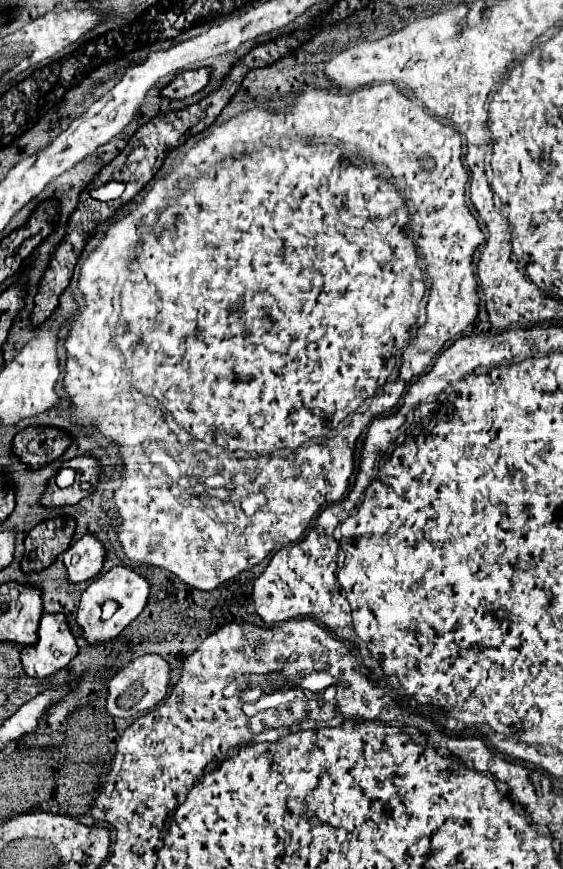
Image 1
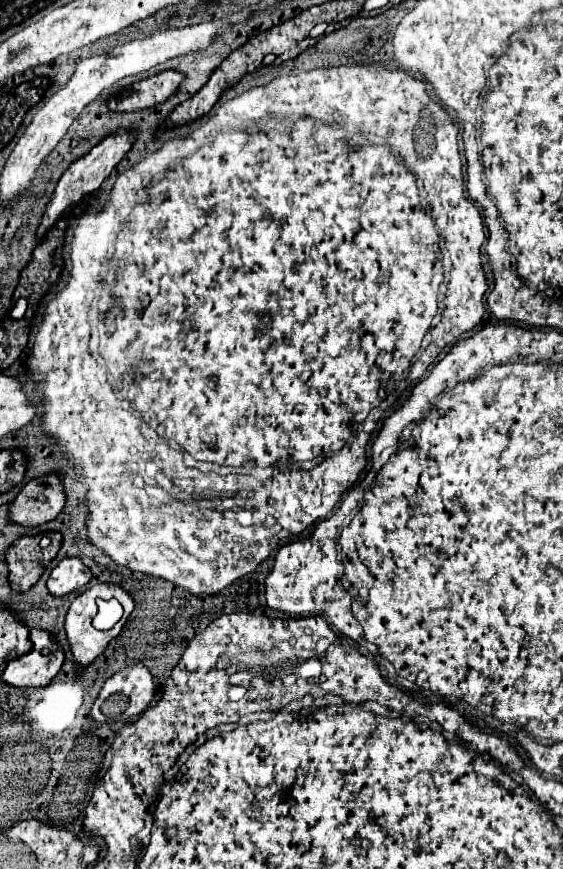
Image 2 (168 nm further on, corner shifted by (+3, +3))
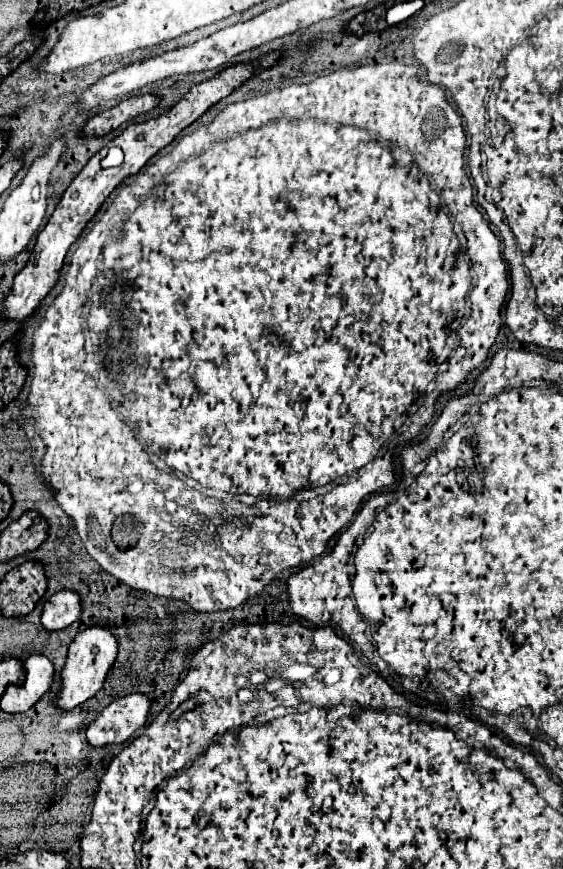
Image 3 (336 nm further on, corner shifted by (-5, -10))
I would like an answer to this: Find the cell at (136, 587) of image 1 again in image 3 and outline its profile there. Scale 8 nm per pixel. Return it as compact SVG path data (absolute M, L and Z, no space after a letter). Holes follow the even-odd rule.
M91 626L91 628L81 630L69 646L67 662L61 672L61 692L53 698L55 706L59 710L73 710L79 704L87 702L91 696L95 696L101 690L115 656L117 656L117 640L113 638L109 628Z

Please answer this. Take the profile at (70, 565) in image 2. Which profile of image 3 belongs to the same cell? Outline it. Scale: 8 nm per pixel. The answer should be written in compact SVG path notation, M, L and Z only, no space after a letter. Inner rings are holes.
M61 590L45 602L45 608L41 614L41 624L47 632L63 630L63 628L71 626L79 618L79 614L81 614L79 594L71 592L71 590Z

